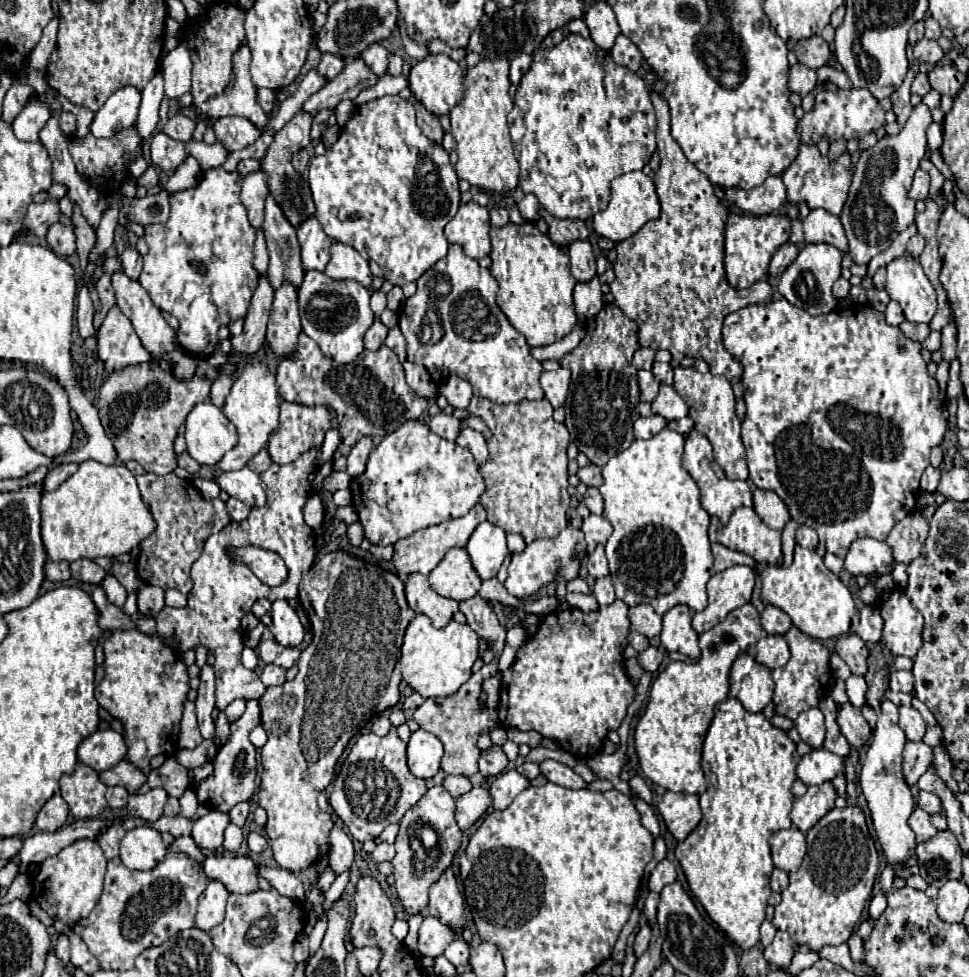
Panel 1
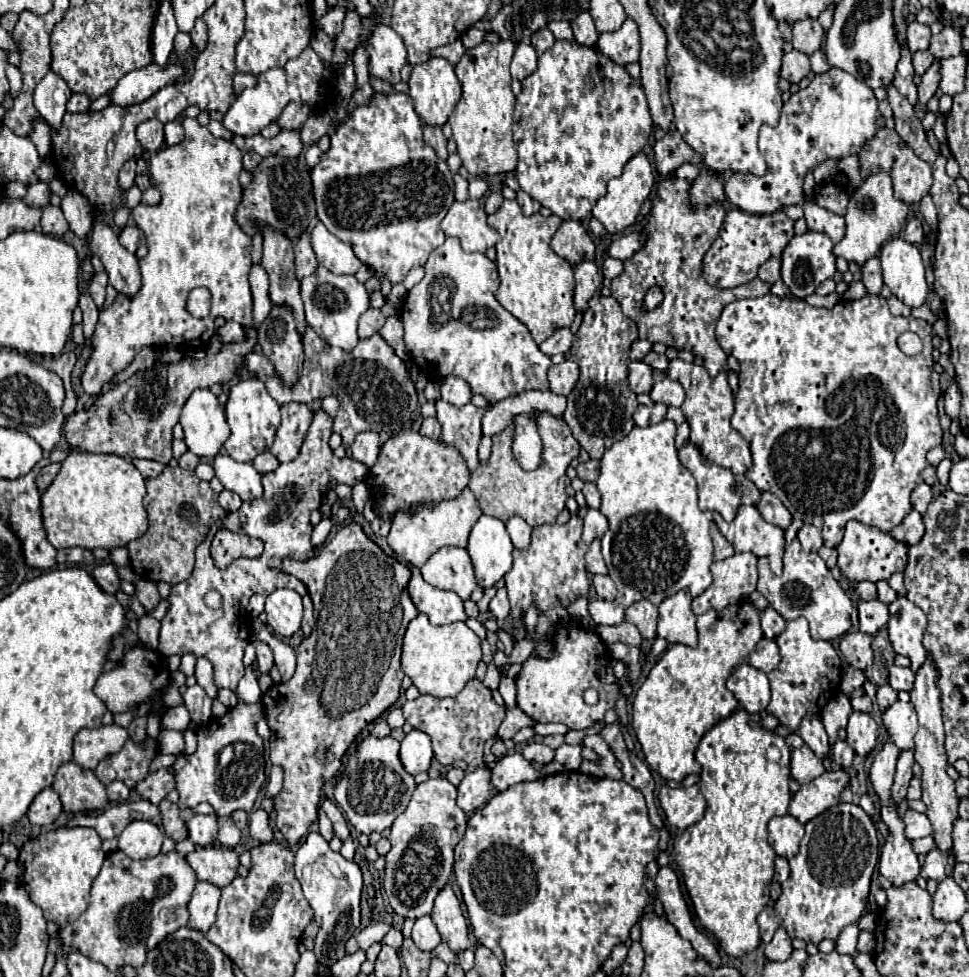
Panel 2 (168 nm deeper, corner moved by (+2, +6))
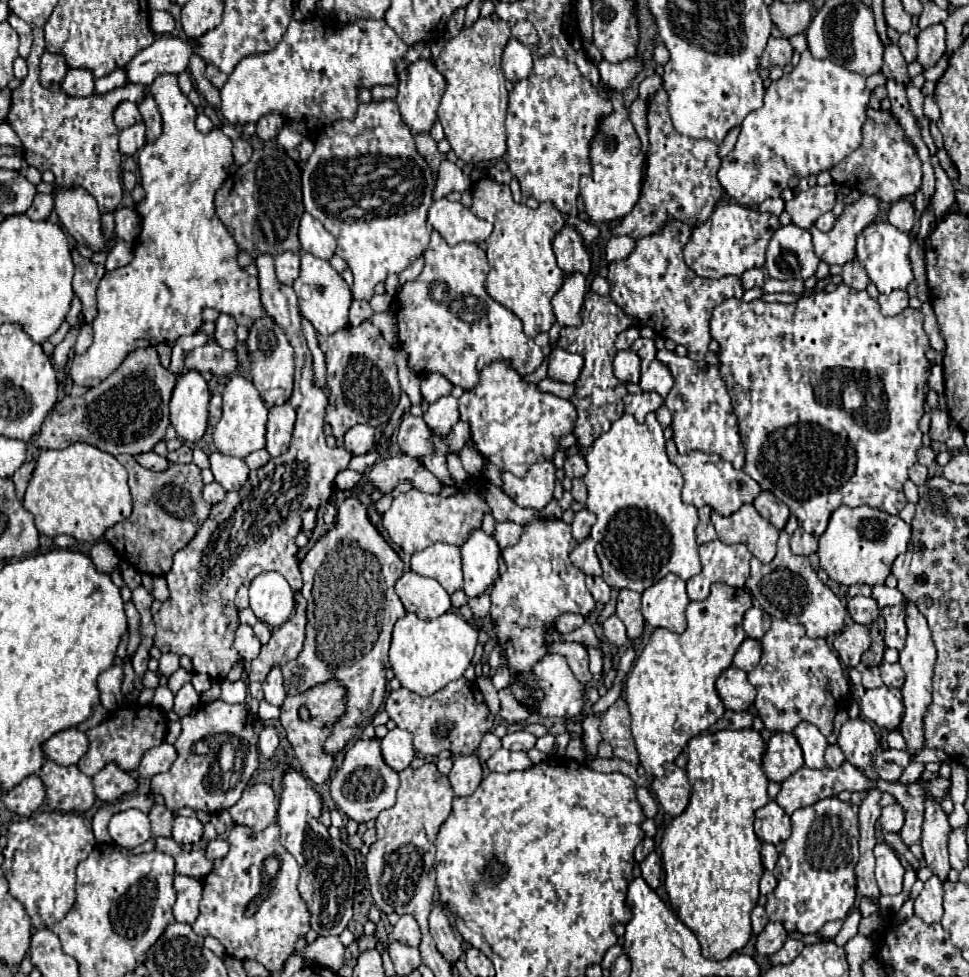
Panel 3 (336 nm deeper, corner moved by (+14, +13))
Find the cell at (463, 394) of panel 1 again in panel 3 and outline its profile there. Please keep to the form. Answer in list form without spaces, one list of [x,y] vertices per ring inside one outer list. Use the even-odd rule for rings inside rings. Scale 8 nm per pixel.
[[[427,374],[423,380],[421,380],[421,396],[433,404],[433,400],[439,400],[441,396],[449,396],[453,390],[453,384],[441,376],[441,374]]]

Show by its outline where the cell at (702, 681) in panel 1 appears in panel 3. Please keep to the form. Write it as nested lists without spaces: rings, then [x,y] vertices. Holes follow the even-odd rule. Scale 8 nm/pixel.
[[[713,584],[711,594],[705,600],[691,602],[687,606],[687,630],[683,634],[673,634],[665,628],[657,628],[649,644],[637,656],[633,670],[629,672],[625,682],[625,700],[631,714],[631,732],[637,744],[639,762],[651,776],[663,776],[663,766],[673,762],[693,736],[705,732],[723,716],[725,706],[715,690],[715,680],[725,668],[731,666],[737,648],[745,640],[745,630],[741,620],[745,610],[749,608],[751,608],[751,598],[743,588]]]

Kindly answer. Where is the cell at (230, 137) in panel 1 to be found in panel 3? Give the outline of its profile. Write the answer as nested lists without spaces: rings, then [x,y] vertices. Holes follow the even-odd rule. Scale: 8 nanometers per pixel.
[[[319,18],[297,22],[293,20],[281,40],[281,44],[261,56],[249,56],[237,64],[225,86],[221,88],[221,114],[233,126],[257,122],[269,112],[279,112],[285,120],[305,120],[309,130],[315,132],[319,126],[335,120],[353,118],[357,112],[357,88],[371,88],[375,84],[397,84],[395,64],[407,52],[407,44],[385,24],[385,20],[355,20],[351,24],[331,24]]]

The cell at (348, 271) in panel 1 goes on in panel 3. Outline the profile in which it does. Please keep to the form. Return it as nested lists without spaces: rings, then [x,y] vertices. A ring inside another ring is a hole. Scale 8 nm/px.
[[[309,212],[303,214],[301,226],[299,226],[299,242],[301,250],[309,252],[317,258],[331,260],[335,256],[335,240],[329,232],[325,232],[323,224],[315,220]]]

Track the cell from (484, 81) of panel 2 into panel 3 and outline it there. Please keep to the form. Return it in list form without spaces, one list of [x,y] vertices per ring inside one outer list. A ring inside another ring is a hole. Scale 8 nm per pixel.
[[[479,18],[471,28],[463,28],[459,36],[449,40],[435,60],[437,70],[447,80],[447,90],[439,106],[439,122],[453,152],[465,164],[499,160],[505,154],[505,110],[507,90],[501,70],[501,54],[511,38],[507,22]]]

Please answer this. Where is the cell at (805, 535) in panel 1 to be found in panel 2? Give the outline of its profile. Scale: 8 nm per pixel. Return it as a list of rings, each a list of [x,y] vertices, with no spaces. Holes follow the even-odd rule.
[[[803,525],[797,537],[799,537],[799,541],[801,541],[805,551],[819,551],[821,545],[823,545],[821,533],[813,525]]]

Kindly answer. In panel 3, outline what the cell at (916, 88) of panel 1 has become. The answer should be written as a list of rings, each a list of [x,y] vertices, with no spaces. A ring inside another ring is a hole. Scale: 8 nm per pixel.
[[[901,34],[899,36],[899,48],[907,62],[915,62],[917,58],[917,38],[913,34]]]

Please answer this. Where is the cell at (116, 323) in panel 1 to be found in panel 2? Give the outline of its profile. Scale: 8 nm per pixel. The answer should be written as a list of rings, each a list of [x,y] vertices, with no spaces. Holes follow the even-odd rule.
[[[183,117],[183,119],[181,119],[181,125],[183,125],[183,129],[185,129],[185,141],[179,143],[179,145],[173,145],[173,147],[163,147],[163,149],[159,149],[157,153],[153,153],[153,157],[151,157],[151,161],[149,161],[149,173],[151,173],[153,185],[155,185],[155,187],[159,189],[159,193],[161,193],[161,203],[157,203],[157,205],[153,205],[153,207],[139,203],[139,205],[133,209],[133,219],[135,219],[137,227],[145,231],[147,247],[149,247],[149,253],[147,253],[143,259],[139,259],[141,289],[139,289],[137,295],[133,295],[133,297],[123,295],[123,293],[117,293],[117,297],[115,297],[111,307],[107,307],[107,309],[103,309],[103,311],[99,313],[99,323],[97,323],[97,329],[95,329],[93,341],[91,341],[91,343],[93,343],[93,355],[91,355],[91,359],[87,361],[87,367],[85,367],[85,371],[83,371],[83,375],[81,375],[81,387],[83,387],[85,393],[89,393],[89,395],[99,395],[103,383],[107,383],[107,381],[109,381],[113,375],[117,375],[119,371],[123,371],[143,347],[175,345],[175,347],[185,349],[185,351],[187,351],[187,349],[205,349],[205,347],[209,345],[211,335],[213,335],[213,321],[215,321],[215,317],[223,317],[223,319],[227,319],[227,321],[235,321],[235,323],[239,323],[239,325],[243,325],[243,327],[249,327],[251,321],[253,321],[253,299],[251,299],[251,287],[249,287],[249,271],[251,271],[251,265],[253,265],[253,263],[251,263],[251,237],[243,233],[243,229],[235,223],[235,217],[233,217],[237,205],[241,203],[241,191],[243,191],[241,185],[239,185],[239,181],[237,181],[239,173],[243,171],[243,165],[241,165],[243,153],[241,153],[231,141],[213,137],[207,127],[199,125],[197,119]],[[195,287],[207,287],[207,289],[211,291],[211,313],[209,313],[205,319],[195,319],[195,317],[187,311],[187,297],[189,297],[191,289],[195,289]]]

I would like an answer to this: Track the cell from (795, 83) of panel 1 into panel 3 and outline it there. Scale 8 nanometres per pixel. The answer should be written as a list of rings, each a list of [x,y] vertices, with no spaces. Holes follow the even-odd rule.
[[[771,38],[761,56],[761,66],[783,68],[791,62],[791,56],[793,56],[793,46],[789,44],[787,38]]]

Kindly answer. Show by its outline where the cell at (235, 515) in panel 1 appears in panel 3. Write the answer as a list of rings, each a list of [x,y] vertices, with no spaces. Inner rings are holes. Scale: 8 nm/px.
[[[211,482],[211,484],[207,484],[205,488],[203,488],[203,498],[209,502],[209,504],[217,504],[217,502],[221,502],[223,498],[225,498],[225,490],[223,490],[223,486],[221,484],[217,484],[217,482]]]

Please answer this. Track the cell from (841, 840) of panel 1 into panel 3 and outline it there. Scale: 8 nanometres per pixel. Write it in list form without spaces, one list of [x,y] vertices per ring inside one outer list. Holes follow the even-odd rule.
[[[823,798],[819,800],[817,804],[813,806],[807,806],[807,808],[799,808],[793,812],[791,816],[791,826],[793,826],[793,832],[787,840],[783,840],[779,846],[777,846],[777,852],[779,852],[779,860],[777,860],[777,866],[773,870],[773,876],[777,878],[777,888],[773,892],[767,894],[767,904],[765,904],[765,910],[767,910],[767,916],[771,922],[779,922],[785,926],[787,932],[799,932],[799,934],[815,934],[823,924],[831,922],[831,920],[843,920],[847,916],[847,912],[853,908],[853,902],[855,902],[855,864],[859,860],[859,822],[857,822],[857,814],[853,812],[851,804],[849,802],[841,802],[839,798]]]

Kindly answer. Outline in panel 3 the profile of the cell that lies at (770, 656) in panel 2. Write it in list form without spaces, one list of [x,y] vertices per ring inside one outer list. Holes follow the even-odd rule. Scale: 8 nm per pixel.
[[[745,638],[743,644],[739,646],[735,658],[733,658],[733,664],[745,672],[751,672],[759,660],[761,660],[761,642],[759,640],[753,640],[753,638]]]

